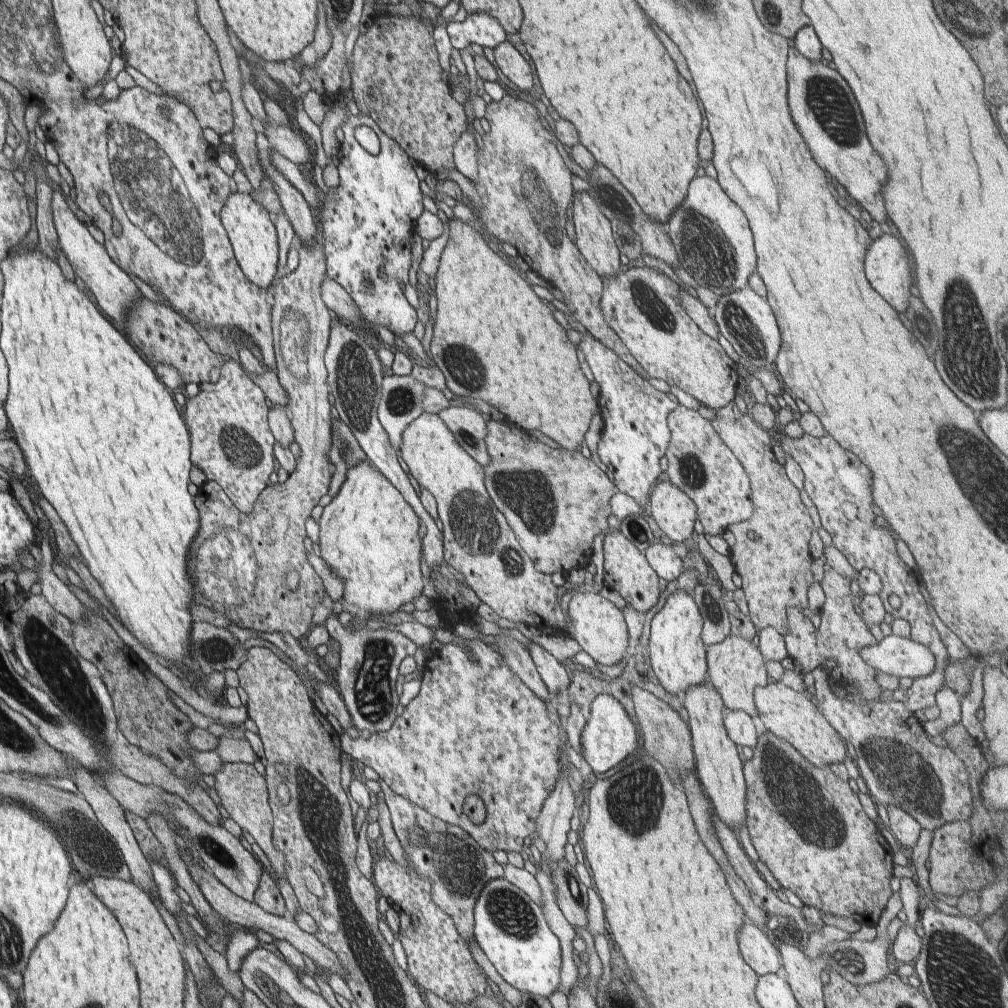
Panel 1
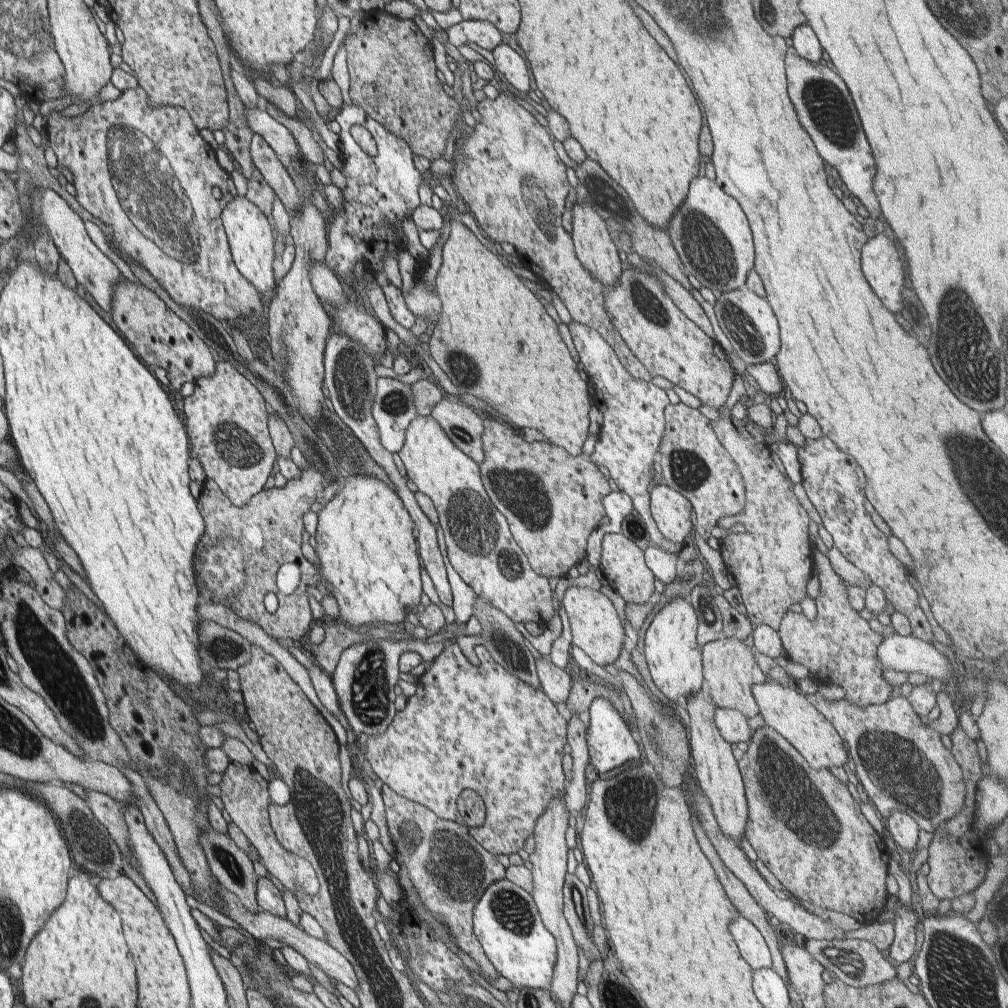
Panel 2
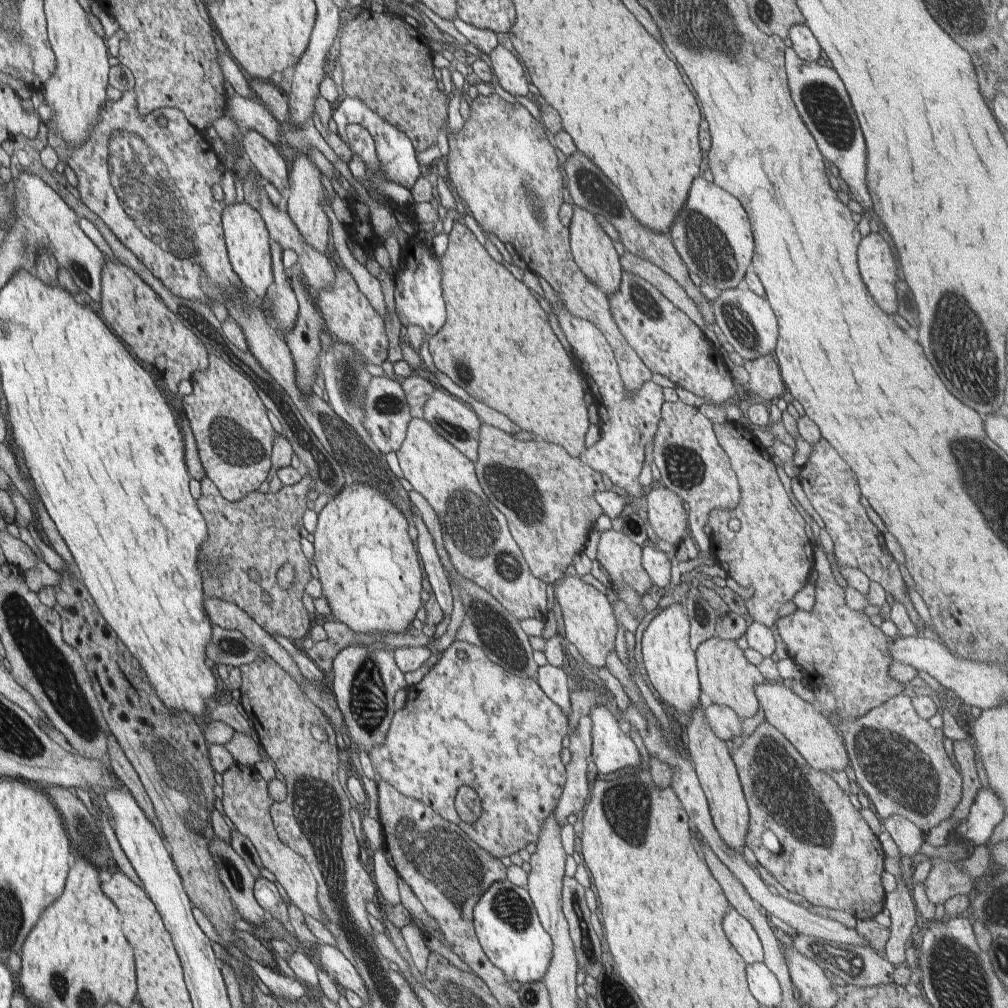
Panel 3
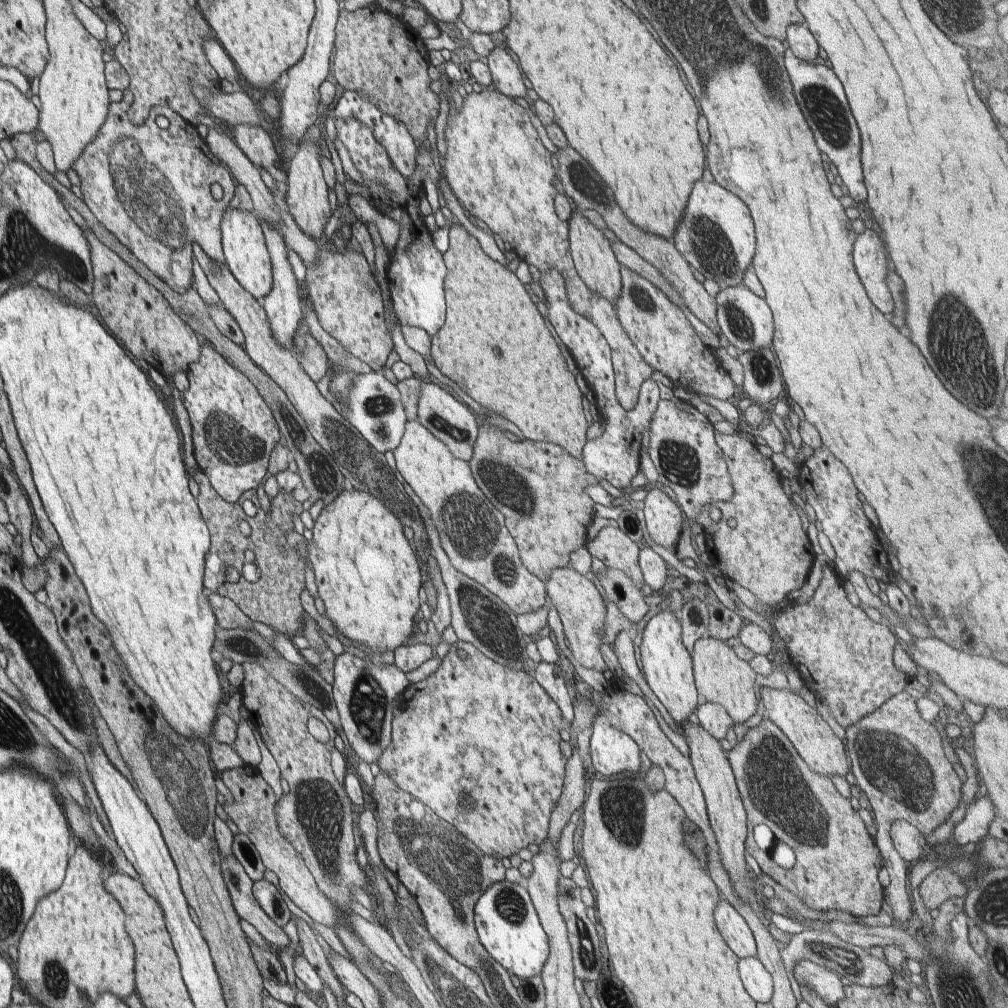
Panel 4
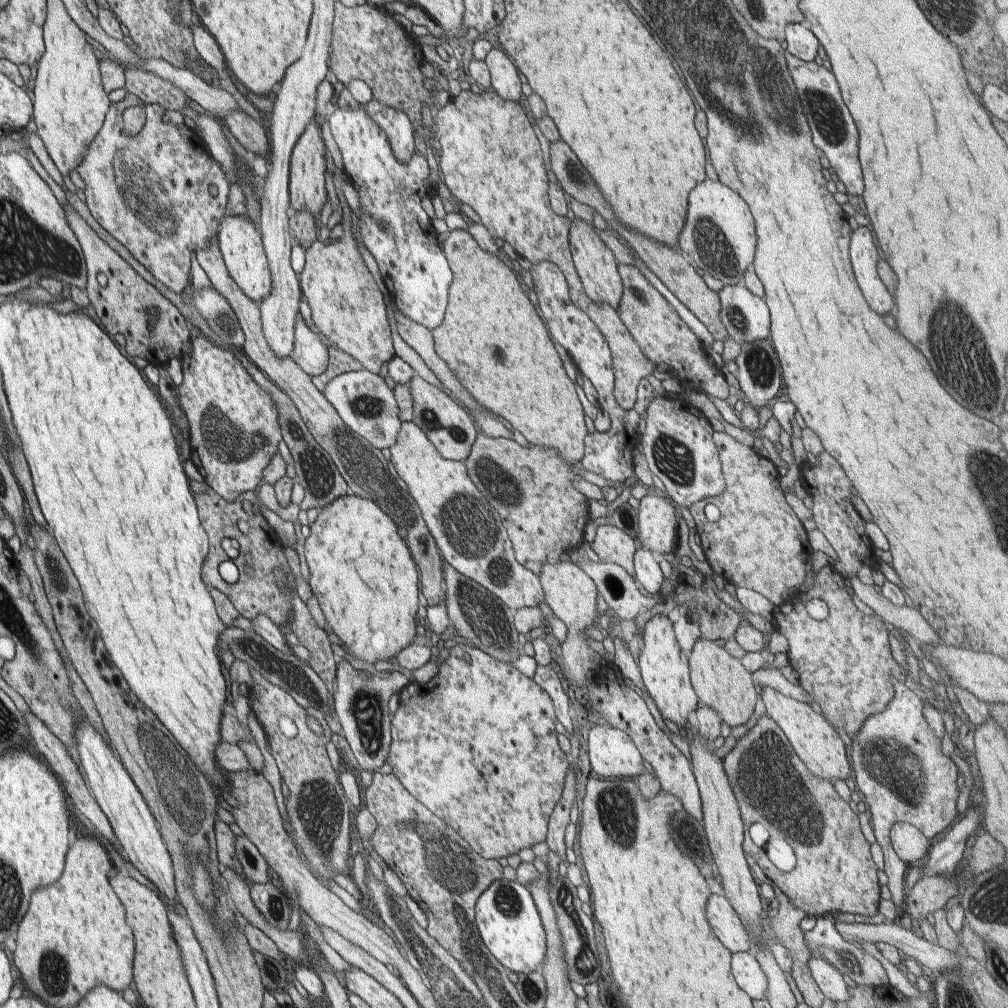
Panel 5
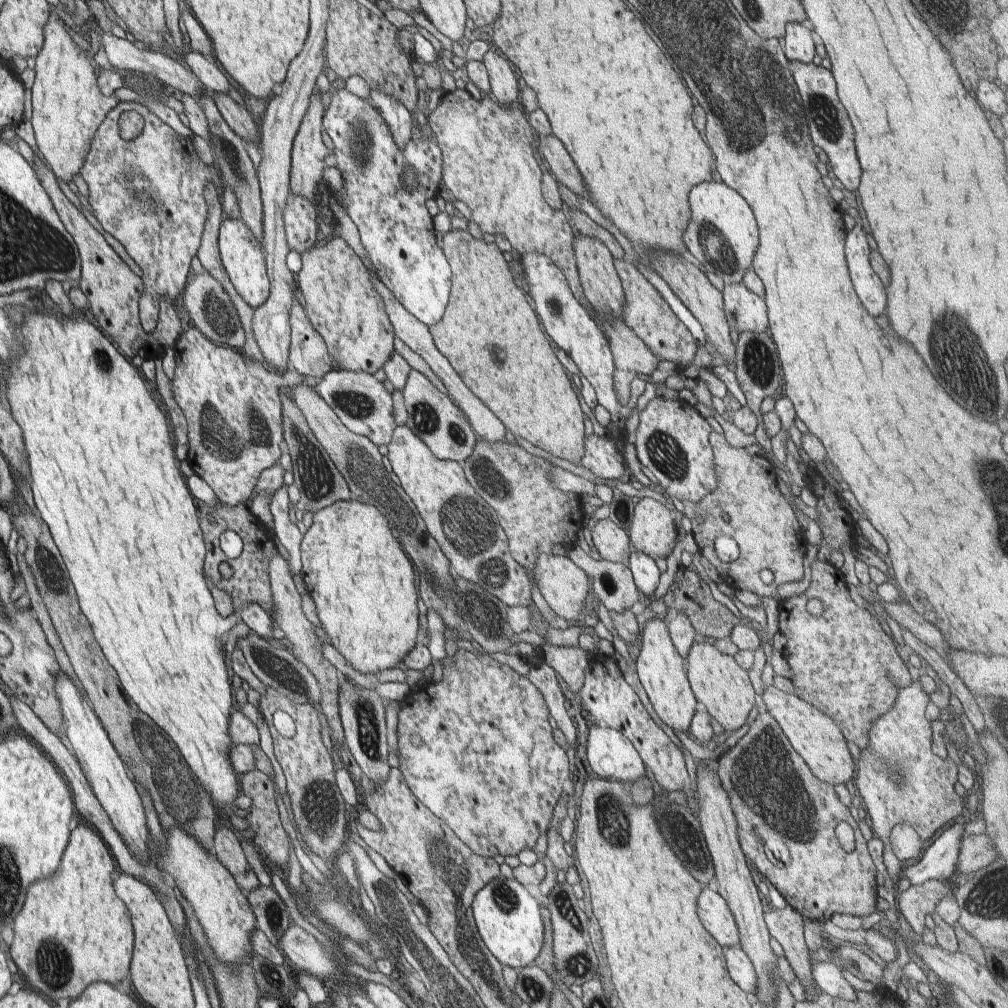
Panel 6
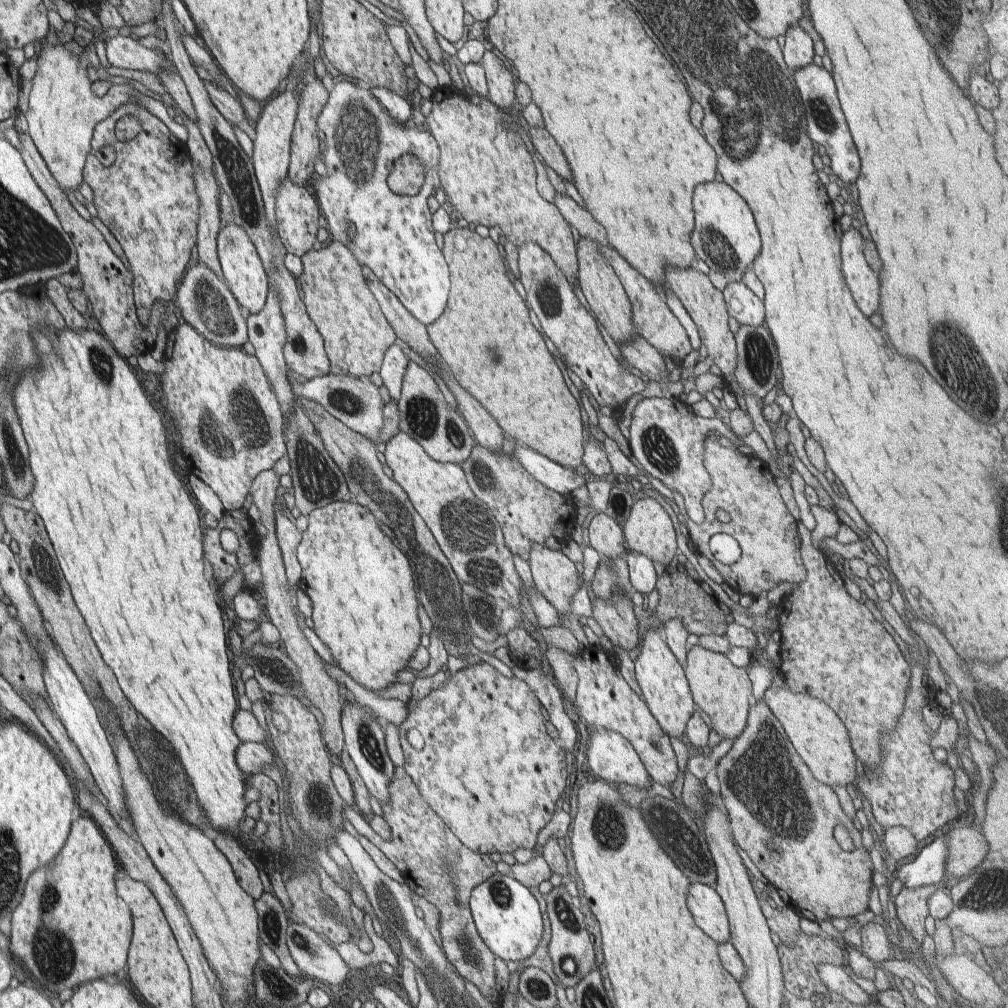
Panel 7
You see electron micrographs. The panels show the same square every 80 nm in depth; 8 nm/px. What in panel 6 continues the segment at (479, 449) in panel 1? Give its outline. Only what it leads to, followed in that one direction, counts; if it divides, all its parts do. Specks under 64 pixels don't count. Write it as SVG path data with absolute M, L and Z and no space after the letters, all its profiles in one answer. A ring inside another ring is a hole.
M411 368L406 385L402 390L404 404L408 417L405 426L408 426L440 460L463 463L473 452L477 438L472 430L468 418L446 394L442 394L424 374Z

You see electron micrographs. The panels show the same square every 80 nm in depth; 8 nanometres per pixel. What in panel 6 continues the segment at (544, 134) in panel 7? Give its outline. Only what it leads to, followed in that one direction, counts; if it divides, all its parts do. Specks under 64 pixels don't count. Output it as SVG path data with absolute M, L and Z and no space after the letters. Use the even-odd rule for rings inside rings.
M538 136L538 150L557 182L564 184L573 194L590 200L580 170L574 166L574 160L556 136Z

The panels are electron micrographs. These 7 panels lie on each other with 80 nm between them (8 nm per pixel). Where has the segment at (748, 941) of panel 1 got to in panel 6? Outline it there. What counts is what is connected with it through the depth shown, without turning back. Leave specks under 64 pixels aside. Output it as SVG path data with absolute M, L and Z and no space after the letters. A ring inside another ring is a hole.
M707 887L702 888L696 910L700 916L700 924L714 936L718 944L723 948L740 946L740 934L738 934L734 916L730 912L726 900L718 892Z

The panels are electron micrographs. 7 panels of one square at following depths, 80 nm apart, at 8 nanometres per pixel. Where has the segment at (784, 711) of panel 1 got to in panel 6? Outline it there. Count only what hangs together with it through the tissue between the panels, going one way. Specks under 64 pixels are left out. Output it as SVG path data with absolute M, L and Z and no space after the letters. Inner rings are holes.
M774 685L764 689L763 700L766 711L778 722L790 745L806 762L817 780L834 786L846 784L855 777L855 765L846 738L832 716L824 714L822 710L794 694L782 692Z

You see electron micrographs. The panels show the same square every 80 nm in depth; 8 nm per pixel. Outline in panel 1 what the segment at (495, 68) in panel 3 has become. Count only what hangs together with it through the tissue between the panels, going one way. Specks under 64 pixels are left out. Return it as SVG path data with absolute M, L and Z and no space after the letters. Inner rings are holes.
M504 41L494 49L493 56L500 72L525 92L533 93L534 72L526 58L510 43Z

